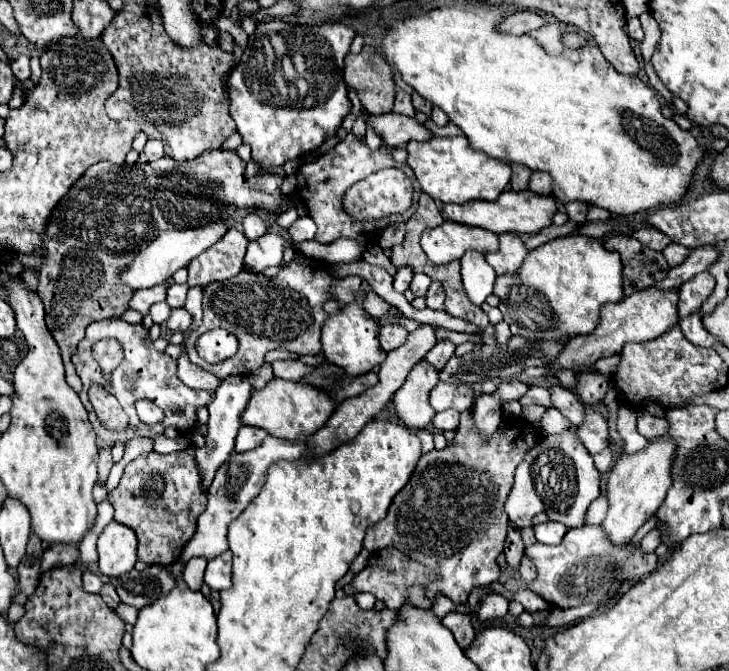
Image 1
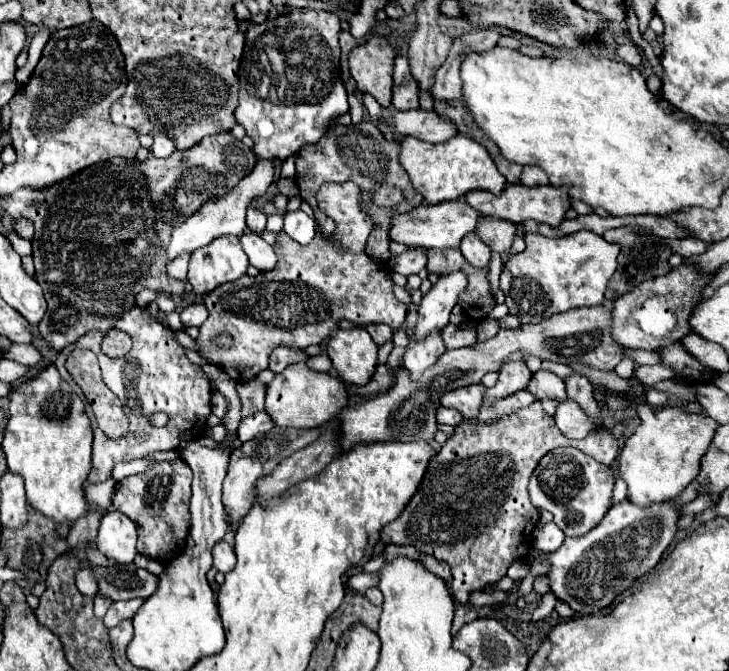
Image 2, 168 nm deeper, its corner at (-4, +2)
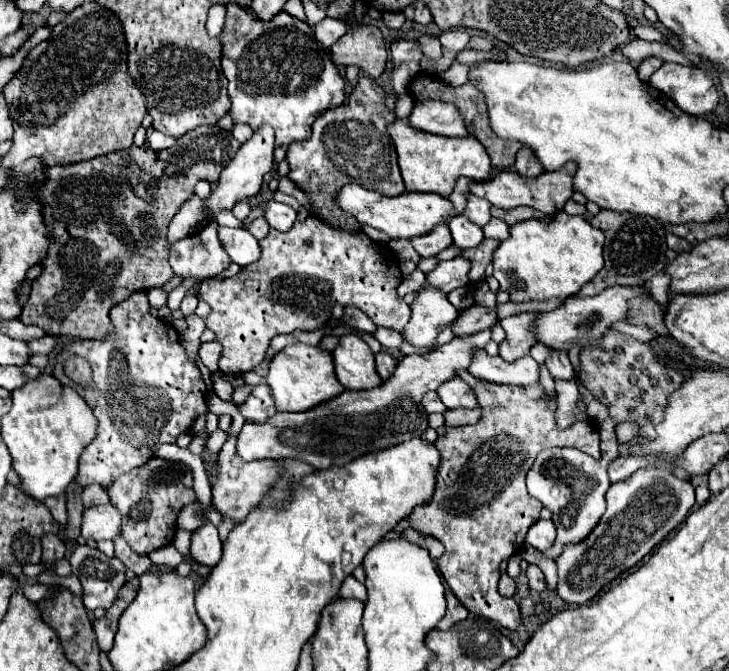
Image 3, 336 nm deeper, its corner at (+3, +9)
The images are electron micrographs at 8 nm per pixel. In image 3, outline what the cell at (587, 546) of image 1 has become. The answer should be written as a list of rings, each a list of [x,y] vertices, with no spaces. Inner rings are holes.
[[[660,467],[638,469],[624,481],[612,483],[606,493],[608,509],[594,531],[578,545],[568,545],[558,563],[558,595],[566,603],[582,605],[604,585],[648,555],[672,529],[676,529],[694,505],[694,487]]]

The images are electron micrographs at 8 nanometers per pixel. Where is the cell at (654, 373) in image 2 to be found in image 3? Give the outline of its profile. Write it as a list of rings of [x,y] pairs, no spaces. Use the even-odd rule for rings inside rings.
[[[608,418],[603,425],[599,427],[599,435],[602,437],[600,461],[592,459],[590,455],[570,449],[570,447],[552,447],[544,449],[534,467],[528,471],[526,485],[532,497],[540,499],[546,509],[552,511],[552,521],[556,525],[557,536],[553,545],[546,550],[546,557],[556,559],[562,553],[562,547],[566,543],[580,543],[590,535],[590,531],[598,525],[600,517],[606,511],[606,501],[604,495],[610,487],[610,479],[606,473],[608,461],[612,461],[616,455],[619,455],[619,445],[616,443],[616,433],[614,433],[616,423]]]

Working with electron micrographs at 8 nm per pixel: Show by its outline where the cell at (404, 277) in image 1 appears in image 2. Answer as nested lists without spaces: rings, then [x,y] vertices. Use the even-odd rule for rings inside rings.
[[[421,248],[417,250],[407,250],[399,256],[393,256],[389,260],[389,268],[401,276],[411,276],[411,274],[419,274],[427,264],[427,256],[421,252]]]

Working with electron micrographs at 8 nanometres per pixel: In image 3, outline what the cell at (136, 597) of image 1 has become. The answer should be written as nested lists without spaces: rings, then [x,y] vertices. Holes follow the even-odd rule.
[[[78,545],[70,557],[72,573],[80,579],[84,587],[84,605],[92,609],[108,609],[118,597],[124,579],[124,563],[116,557],[106,557],[90,545]]]

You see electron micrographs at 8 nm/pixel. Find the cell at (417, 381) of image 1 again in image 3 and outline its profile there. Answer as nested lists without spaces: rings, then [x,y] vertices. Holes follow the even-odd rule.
[[[436,287],[418,291],[412,307],[412,317],[406,325],[404,339],[416,347],[432,347],[436,335],[458,317],[456,307]]]

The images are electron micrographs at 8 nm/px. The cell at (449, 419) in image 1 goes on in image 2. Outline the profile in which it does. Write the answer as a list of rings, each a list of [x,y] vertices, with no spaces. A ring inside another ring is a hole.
[[[439,406],[439,410],[437,410],[437,422],[439,422],[439,424],[451,424],[451,426],[457,426],[461,420],[463,420],[463,416],[457,414],[457,410]]]

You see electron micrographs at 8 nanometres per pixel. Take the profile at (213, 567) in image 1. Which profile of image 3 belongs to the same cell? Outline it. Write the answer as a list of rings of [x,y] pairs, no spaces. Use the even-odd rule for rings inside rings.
[[[204,523],[192,533],[190,555],[194,561],[206,567],[214,567],[222,557],[222,543],[218,539],[218,529],[212,523]]]

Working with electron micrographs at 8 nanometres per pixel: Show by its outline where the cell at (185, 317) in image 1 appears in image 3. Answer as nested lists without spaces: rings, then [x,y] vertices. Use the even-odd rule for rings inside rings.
[[[190,291],[184,299],[182,299],[182,313],[184,313],[184,317],[188,317],[188,315],[192,315],[194,311],[196,311],[196,305],[198,305],[198,299],[196,299],[196,293],[194,291]]]

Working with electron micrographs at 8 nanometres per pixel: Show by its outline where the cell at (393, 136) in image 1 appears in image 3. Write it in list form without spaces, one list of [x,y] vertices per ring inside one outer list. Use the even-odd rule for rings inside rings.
[[[422,101],[416,103],[408,121],[426,133],[446,135],[446,137],[466,137],[466,125],[460,111],[444,101]]]

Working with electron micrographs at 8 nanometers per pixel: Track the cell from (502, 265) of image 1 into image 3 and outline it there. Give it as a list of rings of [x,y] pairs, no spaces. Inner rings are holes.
[[[466,193],[466,201],[468,203],[466,203],[466,209],[464,209],[464,215],[472,223],[484,227],[492,219],[492,215],[490,215],[490,203],[486,199],[480,199],[480,197],[470,195],[470,193]]]

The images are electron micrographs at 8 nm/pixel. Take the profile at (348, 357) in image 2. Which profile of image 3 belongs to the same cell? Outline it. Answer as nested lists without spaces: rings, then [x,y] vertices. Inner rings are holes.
[[[358,335],[340,337],[332,355],[338,381],[346,389],[372,389],[382,385],[380,375],[376,375],[374,355]]]

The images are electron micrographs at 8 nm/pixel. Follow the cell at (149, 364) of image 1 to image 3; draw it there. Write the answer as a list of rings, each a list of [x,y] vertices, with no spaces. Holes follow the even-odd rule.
[[[138,291],[126,301],[114,305],[110,309],[110,321],[114,323],[114,333],[110,333],[104,341],[78,341],[66,345],[58,355],[54,369],[54,377],[76,389],[98,417],[98,437],[84,449],[80,457],[80,471],[74,479],[80,487],[90,483],[108,487],[122,473],[142,467],[154,457],[162,443],[176,443],[176,437],[188,433],[196,417],[208,411],[208,389],[200,369],[186,354],[178,331],[170,323],[152,317],[144,291]],[[70,355],[88,359],[92,367],[92,383],[88,387],[76,385],[64,373],[64,361]],[[126,375],[132,385],[148,387],[154,395],[148,395],[144,403],[140,391],[126,389]]]

